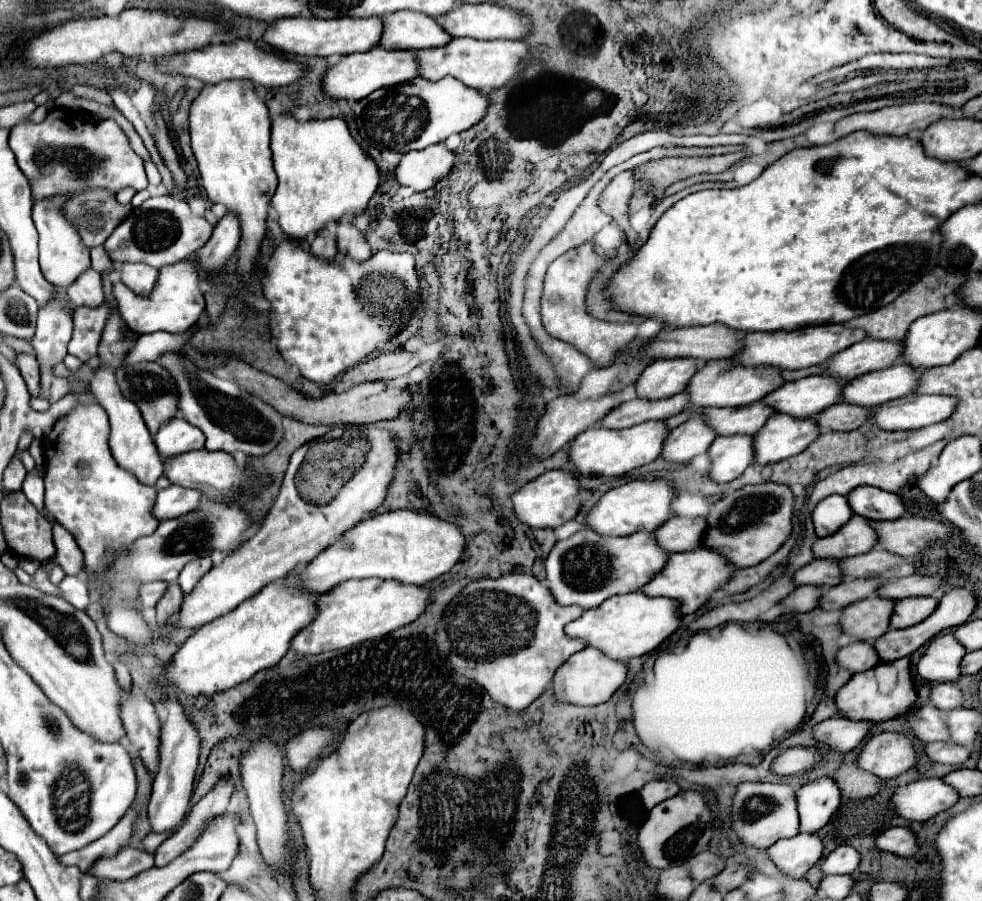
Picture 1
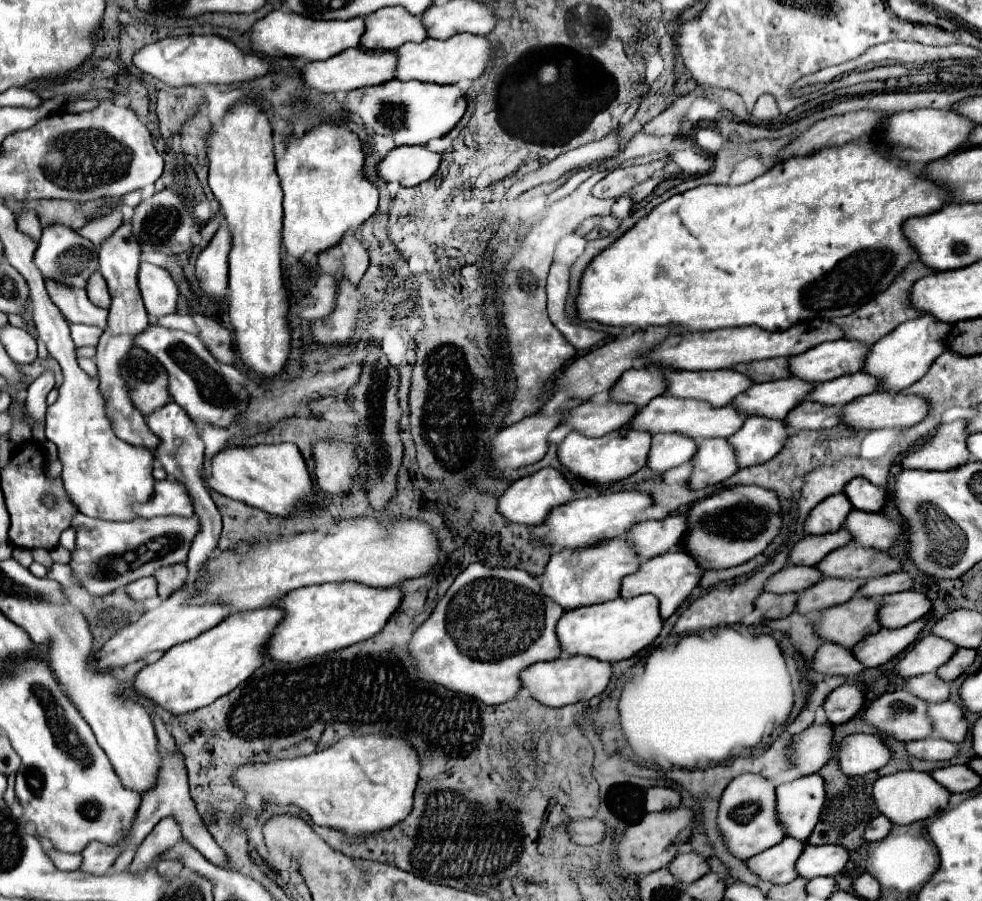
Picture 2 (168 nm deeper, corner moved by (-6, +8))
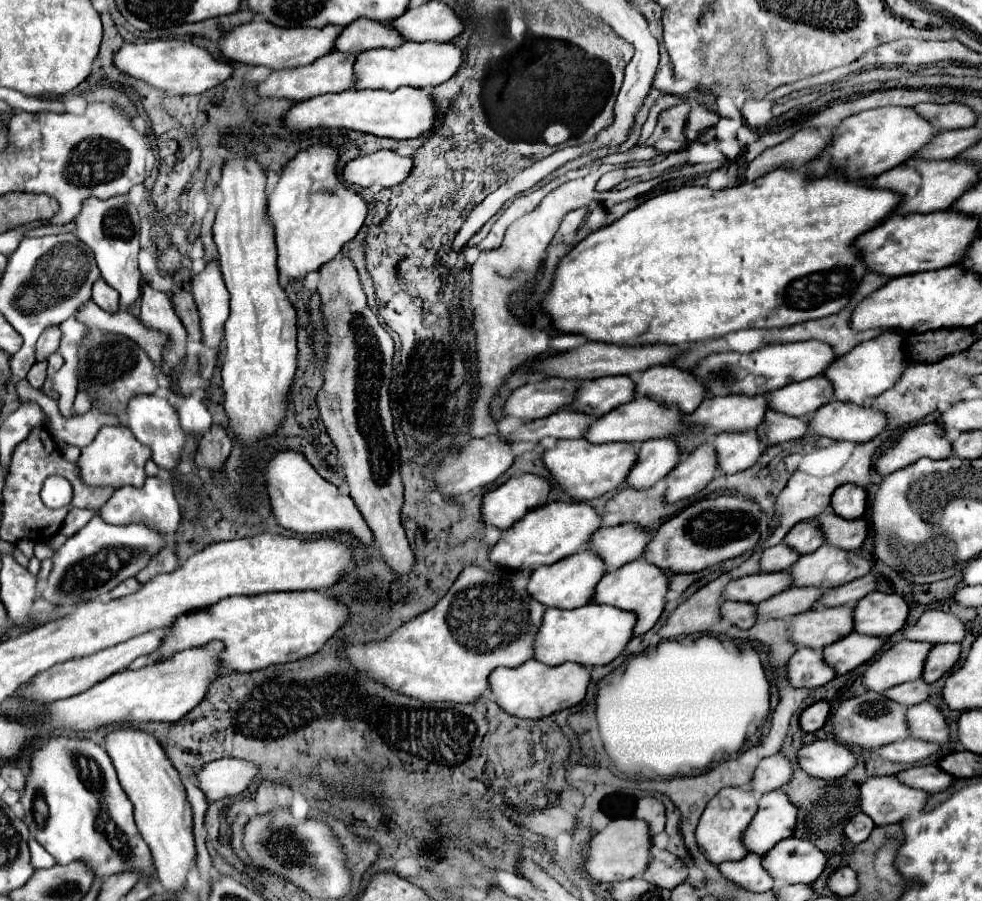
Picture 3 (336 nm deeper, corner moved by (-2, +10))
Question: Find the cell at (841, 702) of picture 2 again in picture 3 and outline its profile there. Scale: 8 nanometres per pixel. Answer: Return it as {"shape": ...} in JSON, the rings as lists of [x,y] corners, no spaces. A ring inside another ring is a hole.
{"shape":[[[818,701],[818,703],[814,703],[814,705],[810,705],[808,709],[802,711],[800,725],[808,733],[818,731],[818,729],[822,729],[826,725],[828,715],[830,715],[830,703],[828,701]]]}

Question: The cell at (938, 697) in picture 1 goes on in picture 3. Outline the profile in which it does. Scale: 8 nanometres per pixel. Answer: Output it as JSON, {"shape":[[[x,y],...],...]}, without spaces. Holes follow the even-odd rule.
{"shape":[[[916,679],[916,681],[908,681],[908,683],[902,683],[902,685],[896,685],[896,687],[888,689],[884,695],[890,697],[892,701],[898,701],[898,703],[910,707],[910,705],[926,701],[930,697],[928,689],[930,689],[930,685],[924,679]]]}

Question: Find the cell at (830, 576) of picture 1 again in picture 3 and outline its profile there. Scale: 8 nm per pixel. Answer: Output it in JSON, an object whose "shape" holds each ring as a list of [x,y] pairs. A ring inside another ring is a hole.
{"shape":[[[776,571],[776,573],[758,573],[748,575],[742,579],[732,581],[726,587],[724,599],[730,601],[750,601],[750,603],[762,603],[794,585],[794,579],[788,571]]]}

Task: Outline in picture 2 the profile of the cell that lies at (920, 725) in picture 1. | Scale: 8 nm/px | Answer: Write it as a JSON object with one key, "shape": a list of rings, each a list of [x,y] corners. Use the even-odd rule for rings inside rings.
{"shape":[[[892,691],[876,697],[862,711],[862,721],[890,739],[908,743],[932,735],[932,725],[926,717],[926,709],[928,703],[910,695],[908,691]]]}

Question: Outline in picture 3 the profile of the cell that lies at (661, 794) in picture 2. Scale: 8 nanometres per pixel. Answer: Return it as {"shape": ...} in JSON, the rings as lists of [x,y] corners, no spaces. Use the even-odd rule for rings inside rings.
{"shape":[[[642,797],[636,805],[636,817],[644,819],[650,825],[650,833],[658,835],[666,823],[666,807],[656,797]]]}

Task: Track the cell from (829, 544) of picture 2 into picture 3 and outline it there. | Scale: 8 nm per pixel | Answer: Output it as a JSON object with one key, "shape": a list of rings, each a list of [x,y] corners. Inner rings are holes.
{"shape":[[[784,543],[764,549],[762,553],[762,571],[786,571],[800,559],[800,553]]]}

